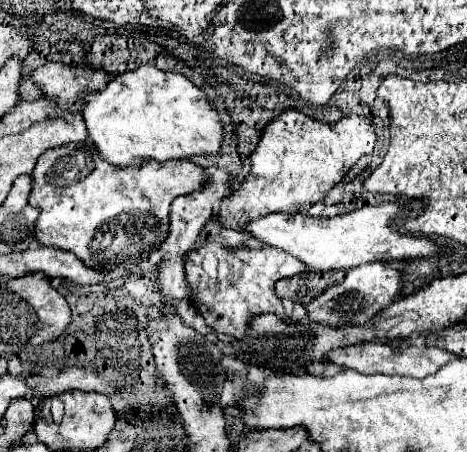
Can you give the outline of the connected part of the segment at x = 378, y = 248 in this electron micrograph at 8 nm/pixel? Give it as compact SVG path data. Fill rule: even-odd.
M383 203L335 217L309 217L305 213L271 213L251 221L245 227L245 231L253 239L261 241L265 247L277 247L297 257L313 271L335 271L335 269L347 271L351 267L371 261L415 259L415 257L447 253L447 249L435 245L429 239L403 235L393 225L397 217L397 207L399 207L397 203Z

